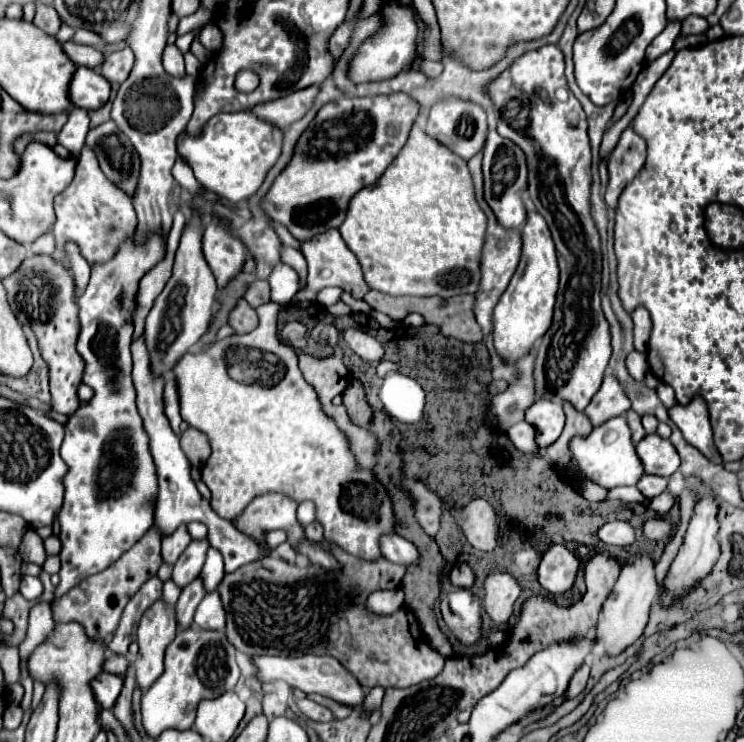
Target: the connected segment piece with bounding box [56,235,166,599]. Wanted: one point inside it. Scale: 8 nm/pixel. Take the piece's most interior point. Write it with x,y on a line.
111,486

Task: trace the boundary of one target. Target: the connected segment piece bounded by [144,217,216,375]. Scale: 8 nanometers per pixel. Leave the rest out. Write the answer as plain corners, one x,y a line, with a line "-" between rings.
190,219
188,227
180,239
176,261
172,269
172,277
166,283
164,291
156,297
152,311
146,317
146,345
152,359
152,371
166,373
176,361
190,351
190,347
202,337
208,329
208,321
212,317
212,305
216,295
216,279
202,255
202,219

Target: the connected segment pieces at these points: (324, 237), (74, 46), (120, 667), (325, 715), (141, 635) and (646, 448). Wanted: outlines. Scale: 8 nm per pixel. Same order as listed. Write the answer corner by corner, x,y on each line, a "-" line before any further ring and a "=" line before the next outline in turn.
330,229
330,231
324,231
322,235
318,235
318,239
310,239
306,243
300,243
300,251
304,255
304,259
308,261
308,285
304,291
296,293
294,301
300,303
300,305
310,305
314,299
316,299
316,293
324,287
342,287
344,291
348,291
352,297
356,299
362,299
370,289
362,277
362,269
360,269
360,263
358,259
354,257
354,253
346,247
344,239
340,237
338,229
=
64,41
60,45
62,45
62,51
70,57
70,61
76,63
76,65
84,65
84,67
94,69
104,59
104,55
98,49
88,47
88,45
80,45
80,43
74,43
74,41
=
106,651
106,659
104,659
104,665
102,665
102,667
104,667
108,673
124,675
126,669
128,669
128,665
130,665
130,661
128,661
126,655
116,655
116,653
108,653
108,651
=
310,699
298,701
298,707
300,707
300,711
302,711
308,719
312,719
312,721
334,721
332,711
328,711
326,707
322,707
322,705
318,705
318,703
310,701
=
158,599
142,617
138,627
138,657
134,661
136,683
140,691
148,691
164,671
164,651
176,635
174,607
166,607
=
646,435
638,445
636,453
644,465
644,471
650,475
670,477
680,467
680,457
674,445
660,435

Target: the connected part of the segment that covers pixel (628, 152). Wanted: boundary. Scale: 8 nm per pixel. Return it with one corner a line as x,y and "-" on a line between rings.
626,127
620,135
616,149
608,159
608,189
606,189
606,205
616,207
618,197
624,187
638,175
646,161
646,141
638,137
632,127

